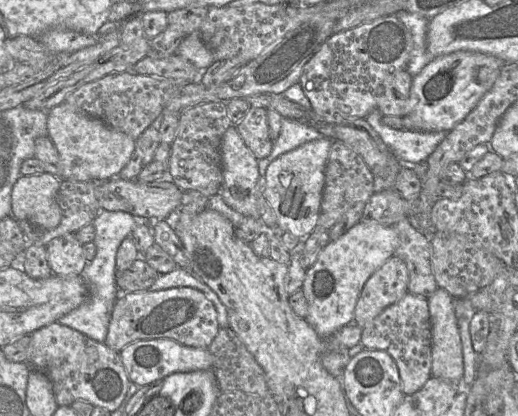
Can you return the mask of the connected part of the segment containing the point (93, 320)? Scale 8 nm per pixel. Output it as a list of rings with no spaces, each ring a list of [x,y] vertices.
[[[101,211],[92,222],[95,227],[94,244],[96,245],[96,255],[86,263],[81,274],[87,286],[87,298],[76,309],[60,317],[57,322],[61,325],[74,329],[85,336],[104,343],[111,312],[114,303],[119,295],[116,285],[116,254],[121,242],[131,235],[138,219],[128,212],[123,211]]]

